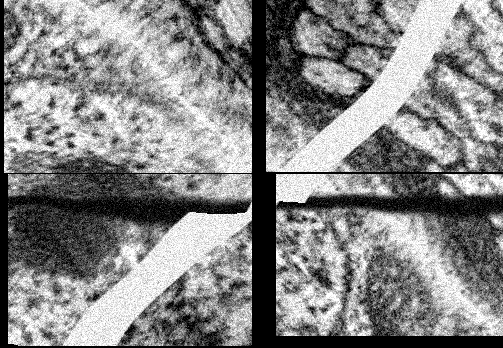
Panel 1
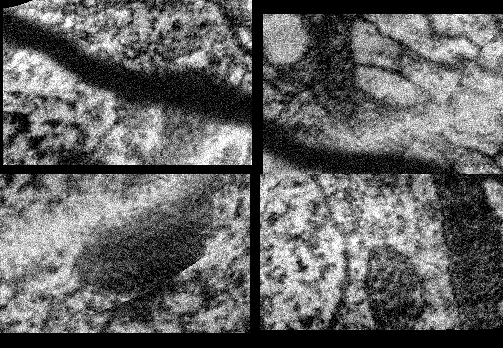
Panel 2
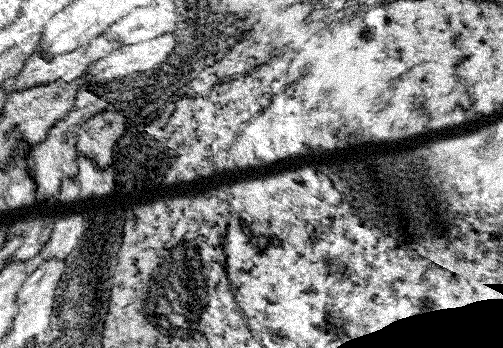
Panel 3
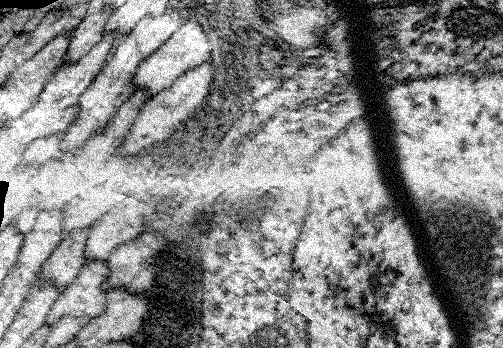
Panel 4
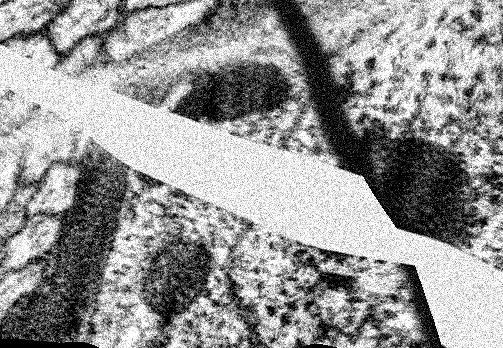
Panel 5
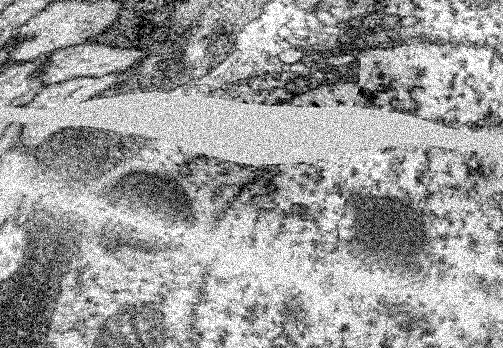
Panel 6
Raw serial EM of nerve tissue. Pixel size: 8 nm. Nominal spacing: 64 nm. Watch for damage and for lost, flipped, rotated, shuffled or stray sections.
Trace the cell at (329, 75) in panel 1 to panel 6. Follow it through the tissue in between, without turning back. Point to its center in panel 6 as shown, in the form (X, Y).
(52, 103)

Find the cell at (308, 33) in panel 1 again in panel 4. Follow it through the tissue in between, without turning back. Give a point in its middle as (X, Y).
(187, 47)

